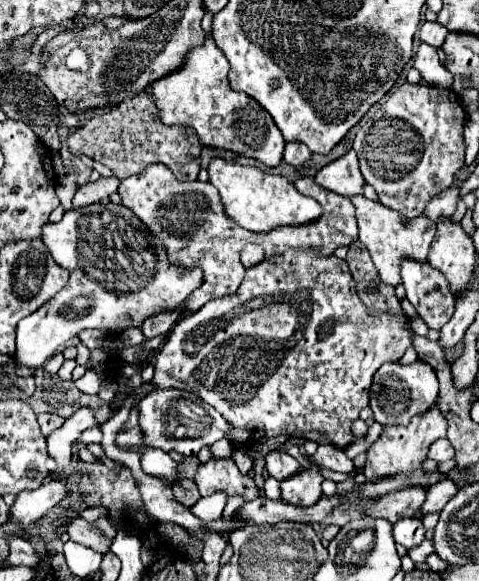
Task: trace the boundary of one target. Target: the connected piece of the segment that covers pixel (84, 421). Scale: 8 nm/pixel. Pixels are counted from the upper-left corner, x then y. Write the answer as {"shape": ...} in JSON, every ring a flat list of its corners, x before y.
{"shape":[[82,407,75,412,71,419,67,419,55,433,51,433,51,437,47,439,47,447,49,447,49,455,55,459,55,463,59,467,67,467,73,459,73,443,77,441,77,437,95,425,93,419,95,411,89,407]]}

